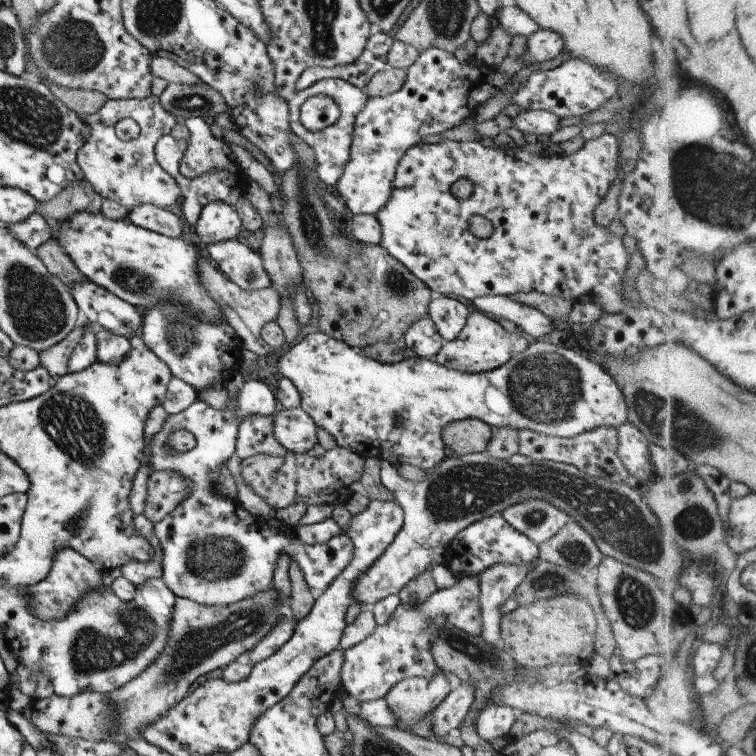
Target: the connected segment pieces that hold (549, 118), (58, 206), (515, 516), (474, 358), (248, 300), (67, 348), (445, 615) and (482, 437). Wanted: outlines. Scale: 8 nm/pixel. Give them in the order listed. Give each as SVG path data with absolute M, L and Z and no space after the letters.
M546 110L520 112L518 116L514 116L512 122L514 127L523 134L527 132L535 134L536 137L542 140L550 138L563 125L562 120L556 114Z
M80 180L72 186L66 186L56 198L50 202L42 202L36 208L37 214L42 214L50 228L60 226L74 218L74 214L100 214L103 199L96 194L86 180Z
M527 499L508 506L500 514L509 526L536 545L555 536L570 520L568 514L540 499Z
M481 311L470 313L460 334L444 342L440 352L432 358L436 364L461 372L484 373L504 366L512 358L528 349L531 339L522 332L508 332L496 321Z
M200 256L200 284L208 290L208 294L214 300L218 300L220 308L226 314L226 321L236 330L243 347L261 357L269 356L273 352L273 349L262 339L261 330L268 322L275 321L278 317L280 302L282 302L280 292L270 287L262 290L244 290L226 278L222 272L218 272L218 268L208 258L202 256Z
M79 323L64 340L38 354L40 367L48 370L48 374L54 380L58 380L68 373L68 362L70 362L72 352L82 338L82 334L84 334L84 326Z
M479 576L460 578L451 588L438 590L423 604L401 603L385 625L378 625L363 642L348 648L343 654L341 685L359 704L384 699L398 683L413 677L432 679L440 672L435 664L431 645L439 638L443 627L455 627L474 637L483 630L479 610Z
M468 418L444 426L442 439L459 456L482 453L487 451L493 430L482 420Z

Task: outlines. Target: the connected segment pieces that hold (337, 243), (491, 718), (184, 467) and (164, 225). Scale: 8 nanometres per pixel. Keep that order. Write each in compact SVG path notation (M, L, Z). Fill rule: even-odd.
M292 133L292 144L294 144L294 154L298 156L296 158L296 164L292 164L292 168L288 168L288 171L285 171L283 174L279 174L282 182L280 182L280 197L282 197L282 212L280 214L280 218L282 222L285 224L285 227L289 231L289 235L291 236L291 242L293 243L293 248L295 249L296 255L298 256L298 260L300 260L300 266L302 266L303 273L303 283L308 283L310 286L310 290L312 290L312 294L314 298L318 302L318 330L324 332L327 336L333 337L335 340L344 342L347 346L354 348L356 350L360 350L360 348L364 348L364 346L370 346L370 344L374 344L374 342L379 341L389 341L392 343L401 342L402 336L404 336L404 332L422 318L425 318L429 315L429 305L430 302L434 299L435 295L428 289L428 286L424 285L424 282L415 278L400 262L397 262L381 245L372 246L372 245L364 245L358 243L350 236L346 235L344 232L341 232L340 229L336 228L336 224L334 224L334 220L330 218L330 212L328 212L328 208L326 208L325 201L320 198L320 194L316 192L316 188L318 188L319 177L316 174L316 160L314 160L314 154L308 146L308 144L302 142L302 138L298 138L296 134Z
M490 705L477 714L476 733L490 744L496 738L508 737L518 714L516 710L507 705Z
M246 379L235 399L228 396L226 408L215 410L196 398L191 406L178 414L168 414L160 432L149 443L151 472L180 473L189 482L189 496L175 510L154 526L153 534L160 542L163 577L168 589L178 598L198 604L227 606L244 598L263 593L273 585L273 573L283 553L295 559L304 573L310 591L316 596L352 563L354 546L343 534L328 543L304 545L264 524L246 511L238 500L216 491L217 471L235 454L239 426L250 416L269 416L278 412L278 401L263 381ZM183 427L197 441L193 450L173 451L169 445L172 430Z
M144 204L131 209L127 220L135 226L169 238L179 238L183 234L183 224L178 216L152 204Z

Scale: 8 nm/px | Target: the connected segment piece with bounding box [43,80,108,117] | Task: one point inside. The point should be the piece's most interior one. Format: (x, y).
(82, 102)

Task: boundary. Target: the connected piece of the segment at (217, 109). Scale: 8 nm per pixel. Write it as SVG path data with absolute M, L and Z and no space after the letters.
M204 82L196 85L168 83L159 100L168 114L178 118L199 117L210 122L228 110L220 92Z

